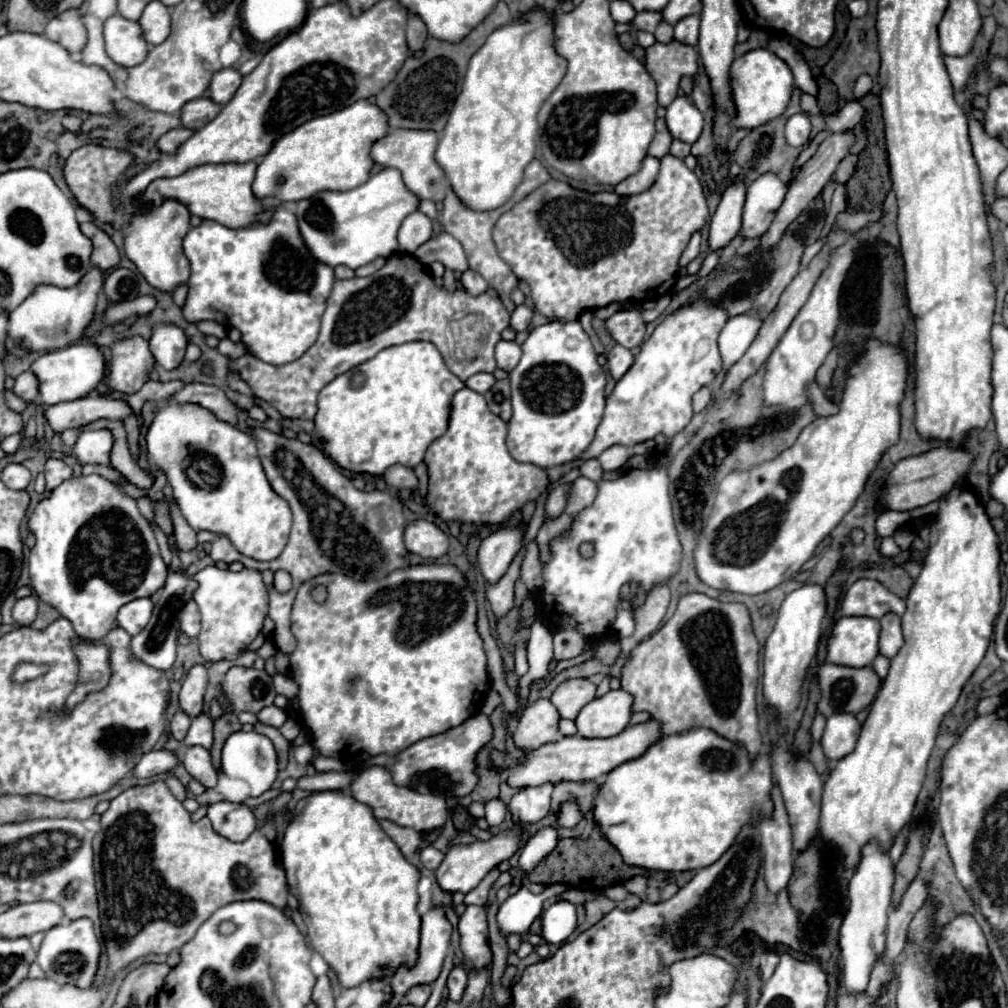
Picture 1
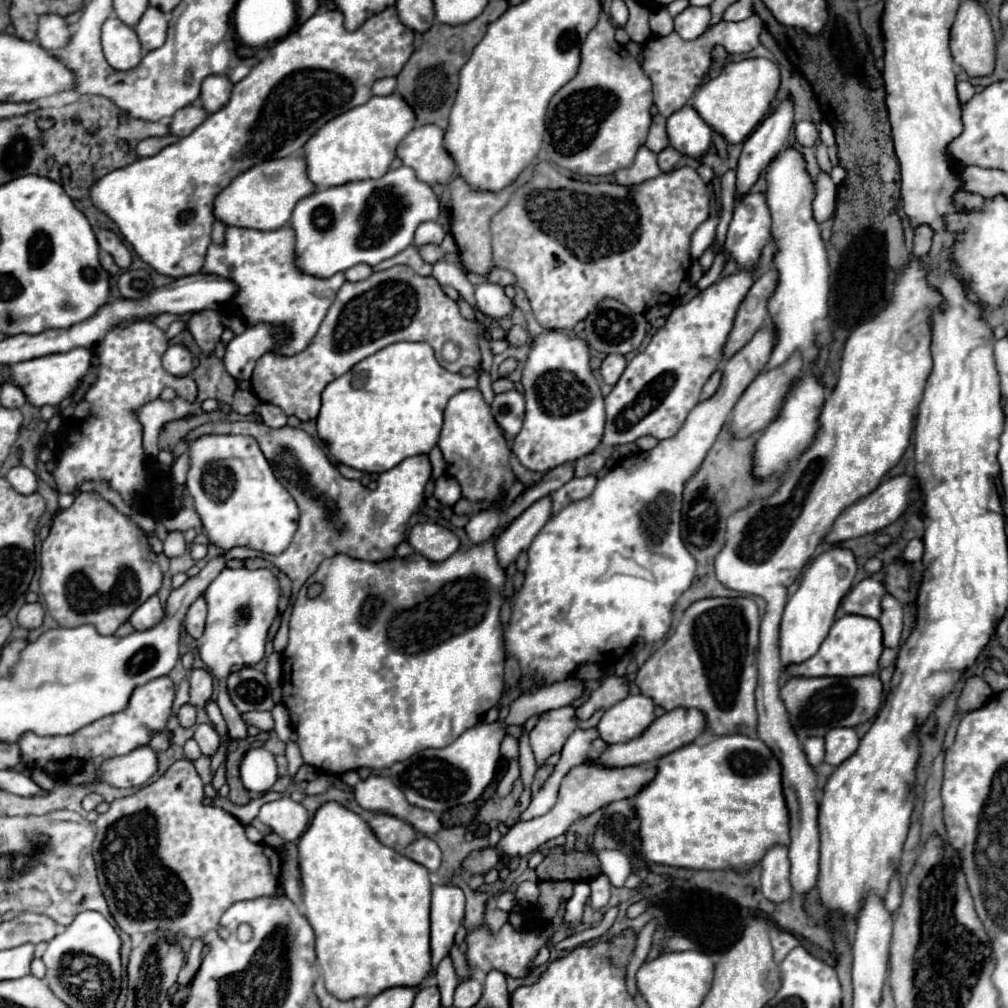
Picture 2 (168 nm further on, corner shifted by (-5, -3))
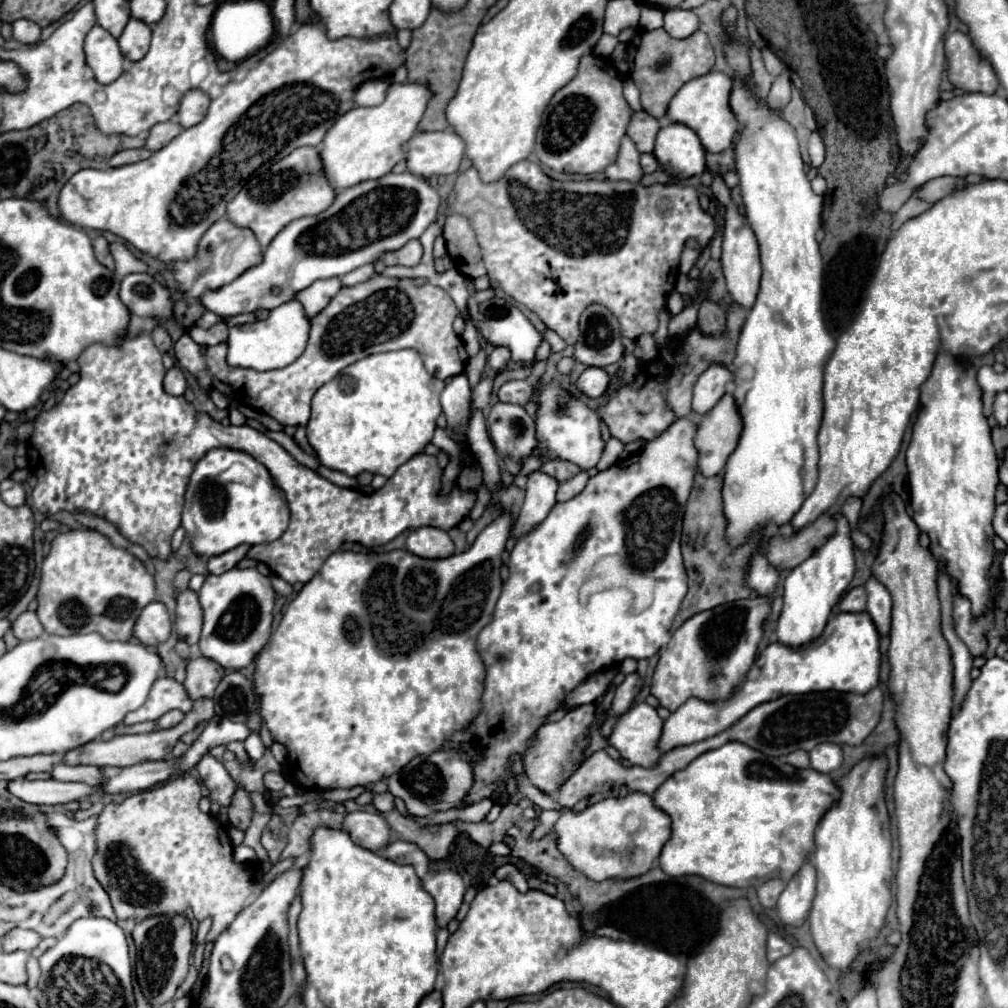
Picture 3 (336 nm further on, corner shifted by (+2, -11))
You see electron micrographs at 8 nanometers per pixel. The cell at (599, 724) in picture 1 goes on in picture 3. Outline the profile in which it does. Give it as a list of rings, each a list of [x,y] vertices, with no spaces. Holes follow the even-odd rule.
[[[639,703],[621,715],[609,741],[623,759],[639,767],[655,767],[659,761],[659,739],[663,719],[647,703]]]

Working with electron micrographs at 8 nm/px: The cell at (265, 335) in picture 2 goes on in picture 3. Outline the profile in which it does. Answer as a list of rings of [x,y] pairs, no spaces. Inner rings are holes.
[[[295,299],[287,301],[279,307],[275,307],[269,313],[269,317],[263,321],[235,325],[229,329],[227,363],[233,367],[249,367],[255,371],[287,367],[305,351],[309,329],[311,329],[311,323],[307,319],[307,313],[303,311],[303,305]]]

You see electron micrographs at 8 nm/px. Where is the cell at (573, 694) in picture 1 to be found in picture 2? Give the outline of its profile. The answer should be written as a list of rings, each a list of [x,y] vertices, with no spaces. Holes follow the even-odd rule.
[[[616,675],[606,677],[600,683],[600,687],[596,687],[580,707],[576,707],[576,715],[580,721],[586,721],[594,715],[594,711],[608,709],[626,695],[628,695],[628,683],[624,677],[616,677]]]

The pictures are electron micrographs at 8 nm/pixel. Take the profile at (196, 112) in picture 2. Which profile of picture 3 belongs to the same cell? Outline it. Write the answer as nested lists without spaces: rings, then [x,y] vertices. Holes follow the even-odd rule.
[[[171,119],[171,121],[165,121],[165,123],[157,123],[151,127],[149,135],[147,135],[147,141],[145,141],[145,149],[149,151],[159,151],[161,147],[165,147],[173,137],[177,137],[181,133],[181,125]]]

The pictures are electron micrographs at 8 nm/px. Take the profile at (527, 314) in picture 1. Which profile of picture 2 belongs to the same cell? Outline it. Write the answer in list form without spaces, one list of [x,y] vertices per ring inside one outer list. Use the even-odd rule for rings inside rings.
[[[514,325],[510,331],[508,331],[508,337],[506,341],[512,345],[512,347],[518,347],[518,345],[524,345],[528,341],[528,331],[522,327],[522,325]]]

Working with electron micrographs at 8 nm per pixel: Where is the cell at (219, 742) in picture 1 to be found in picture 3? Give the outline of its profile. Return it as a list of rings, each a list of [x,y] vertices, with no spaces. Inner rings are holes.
[[[239,787],[229,805],[229,823],[241,831],[247,831],[247,827],[251,825],[251,817],[253,817],[251,797],[243,787]]]

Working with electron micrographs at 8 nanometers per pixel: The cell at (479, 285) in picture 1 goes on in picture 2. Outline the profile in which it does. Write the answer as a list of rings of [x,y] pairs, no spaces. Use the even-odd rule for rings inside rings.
[[[496,283],[476,285],[476,305],[484,315],[492,319],[500,319],[512,313],[512,301],[506,297],[504,289]]]

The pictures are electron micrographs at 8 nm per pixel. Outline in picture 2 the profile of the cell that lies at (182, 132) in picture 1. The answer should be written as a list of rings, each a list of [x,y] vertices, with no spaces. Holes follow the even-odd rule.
[[[176,135],[148,137],[148,139],[144,139],[144,141],[140,141],[140,143],[138,143],[138,147],[136,147],[136,153],[138,153],[140,157],[150,157],[150,155],[156,155],[158,151],[162,151],[164,147],[168,147],[168,145],[174,145],[176,141],[178,141],[178,137],[176,137]]]

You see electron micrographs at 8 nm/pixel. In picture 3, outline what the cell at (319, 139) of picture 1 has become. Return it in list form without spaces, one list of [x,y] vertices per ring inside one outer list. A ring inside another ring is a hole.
[[[391,83],[385,95],[385,101],[377,107],[353,107],[347,111],[325,135],[325,141],[321,143],[319,155],[323,159],[325,171],[331,177],[331,185],[335,189],[347,189],[357,183],[379,179],[387,175],[401,159],[405,159],[403,145],[415,135],[419,119],[423,117],[423,111],[427,109],[427,99],[431,99],[431,91],[423,87],[423,83]]]

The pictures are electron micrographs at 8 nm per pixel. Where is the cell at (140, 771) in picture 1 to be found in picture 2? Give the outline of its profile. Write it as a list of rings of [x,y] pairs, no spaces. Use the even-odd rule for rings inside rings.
[[[138,747],[124,757],[114,757],[102,763],[102,781],[114,787],[140,787],[158,771],[156,751]]]

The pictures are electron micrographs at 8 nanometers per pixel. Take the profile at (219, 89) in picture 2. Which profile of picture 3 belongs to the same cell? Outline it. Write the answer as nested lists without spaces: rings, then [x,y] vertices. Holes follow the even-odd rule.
[[[191,89],[181,99],[181,105],[179,105],[179,111],[177,111],[179,125],[183,129],[187,129],[187,127],[201,123],[203,117],[207,115],[207,107],[209,107],[209,97],[199,89]]]

